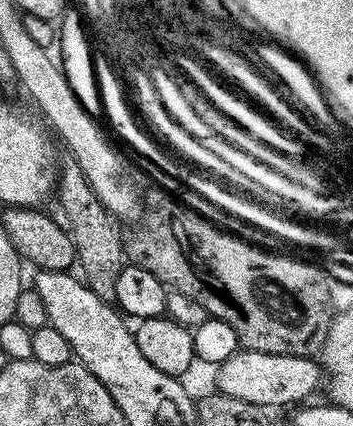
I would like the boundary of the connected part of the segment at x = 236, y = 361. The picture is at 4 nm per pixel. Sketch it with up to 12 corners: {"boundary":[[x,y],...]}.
{"boundary":[[240,349],[218,364],[218,394],[264,409],[319,387],[314,358]]}

